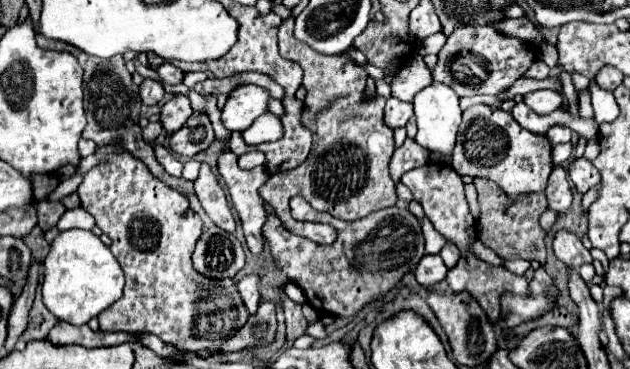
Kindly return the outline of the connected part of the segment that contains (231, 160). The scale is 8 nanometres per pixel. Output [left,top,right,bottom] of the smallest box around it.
[219,148,269,254]

